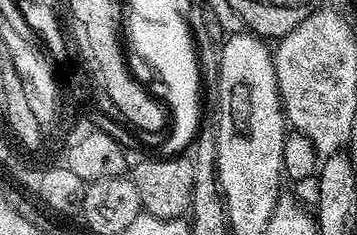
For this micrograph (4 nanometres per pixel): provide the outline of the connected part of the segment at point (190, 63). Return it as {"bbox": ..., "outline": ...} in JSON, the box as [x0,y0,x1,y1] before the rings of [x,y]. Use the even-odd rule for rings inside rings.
{"bbox":[126,18,203,155],"outline":[[[170,18],[164,21],[140,20],[126,28],[126,36],[130,38],[129,47],[133,50],[160,76],[166,86],[164,96],[162,95],[165,107],[167,108],[170,123],[165,135],[165,155],[179,155],[183,153],[195,140],[202,121],[200,121],[200,88],[203,87],[203,80],[200,79],[199,60],[192,60],[192,55],[197,52],[188,52],[188,44],[180,40],[176,30],[176,20]]]}

